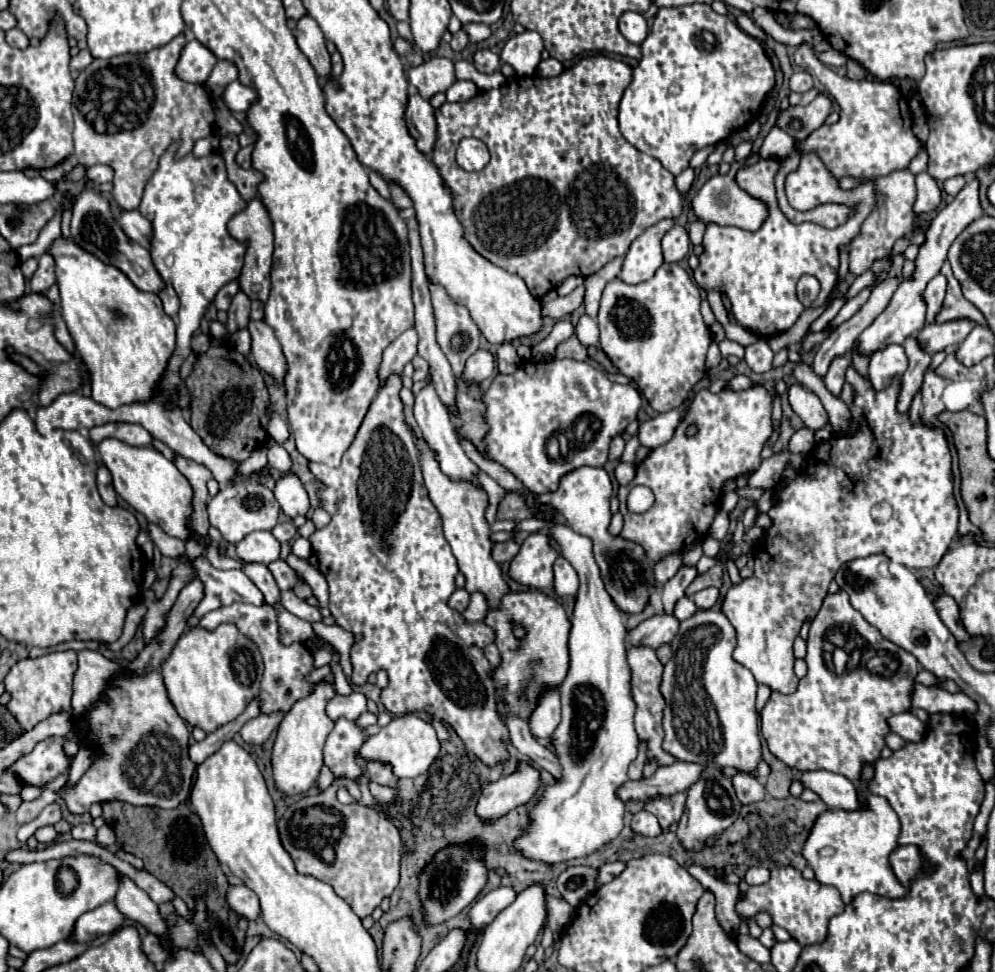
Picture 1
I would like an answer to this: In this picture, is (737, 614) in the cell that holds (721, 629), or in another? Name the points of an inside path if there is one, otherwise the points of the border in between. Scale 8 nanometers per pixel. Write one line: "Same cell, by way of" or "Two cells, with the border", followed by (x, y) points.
Two cells, with the border (720, 608), (737, 632), (737, 646), (733, 653), (734, 660), (748, 668), (759, 685)

